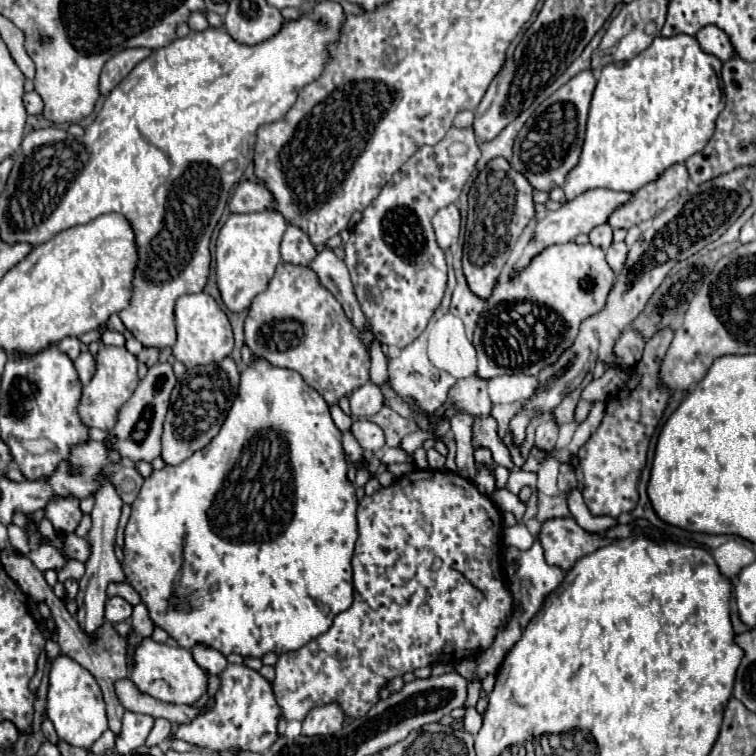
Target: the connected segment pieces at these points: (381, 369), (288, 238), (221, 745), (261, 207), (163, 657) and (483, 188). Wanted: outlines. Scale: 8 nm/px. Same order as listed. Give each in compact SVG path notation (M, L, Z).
M373 337L373 345L371 345L371 381L375 385L387 385L389 379L389 371L387 371L387 357L381 351L381 343Z
M289 225L281 241L281 259L293 265L307 265L315 259L315 255L315 247L311 245L307 233Z
M227 665L227 669L219 675L221 687L215 693L215 703L209 713L201 713L197 721L189 721L189 725L181 725L175 733L177 739L183 739L201 749L211 749L217 753L223 751L253 751L265 753L273 741L277 741L277 723L281 717L281 709L273 697L271 683L261 677L255 669L245 665Z
M241 181L231 195L229 209L231 213L253 213L265 211L273 201L273 195L263 183L255 181Z
M145 637L145 641L141 641L141 645L137 645L137 649L133 651L133 669L129 679L141 693L165 703L191 705L207 689L207 673L193 661L189 649L157 643L151 637Z
M495 157L489 161L473 181L469 189L469 213L465 225L465 249L463 249L463 273L467 277L469 289L487 299L491 289L501 275L509 253L513 251L517 239L521 237L527 223L535 217L533 187L529 181L517 173L505 157Z

